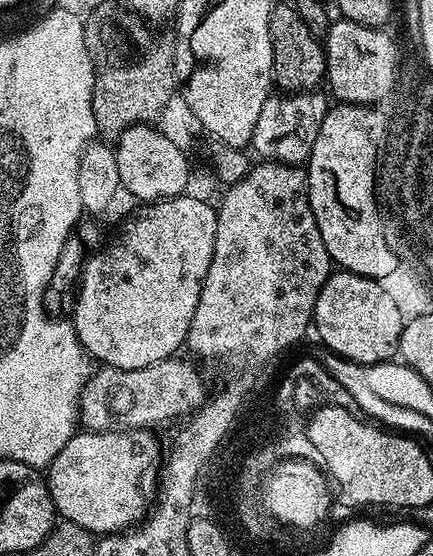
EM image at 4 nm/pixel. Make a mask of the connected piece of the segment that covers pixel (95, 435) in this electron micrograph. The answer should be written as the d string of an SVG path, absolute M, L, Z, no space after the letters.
M144 429L81 430L62 445L62 453L48 464L46 478L57 516L82 525L96 537L114 535L143 523L158 489L158 467L144 467Z

